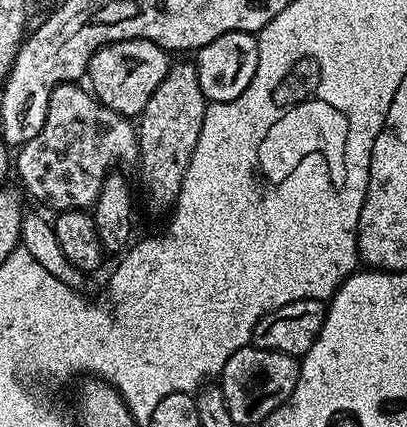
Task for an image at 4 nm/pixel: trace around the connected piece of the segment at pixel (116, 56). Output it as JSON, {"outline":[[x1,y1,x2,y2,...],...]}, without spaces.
{"outline":[[126,39,97,49,87,66,86,78,91,79,90,90,99,102,122,115,138,117,143,114,145,105,149,105,149,97,153,97,157,85,165,81,165,73,171,64,168,52,153,41]]}

